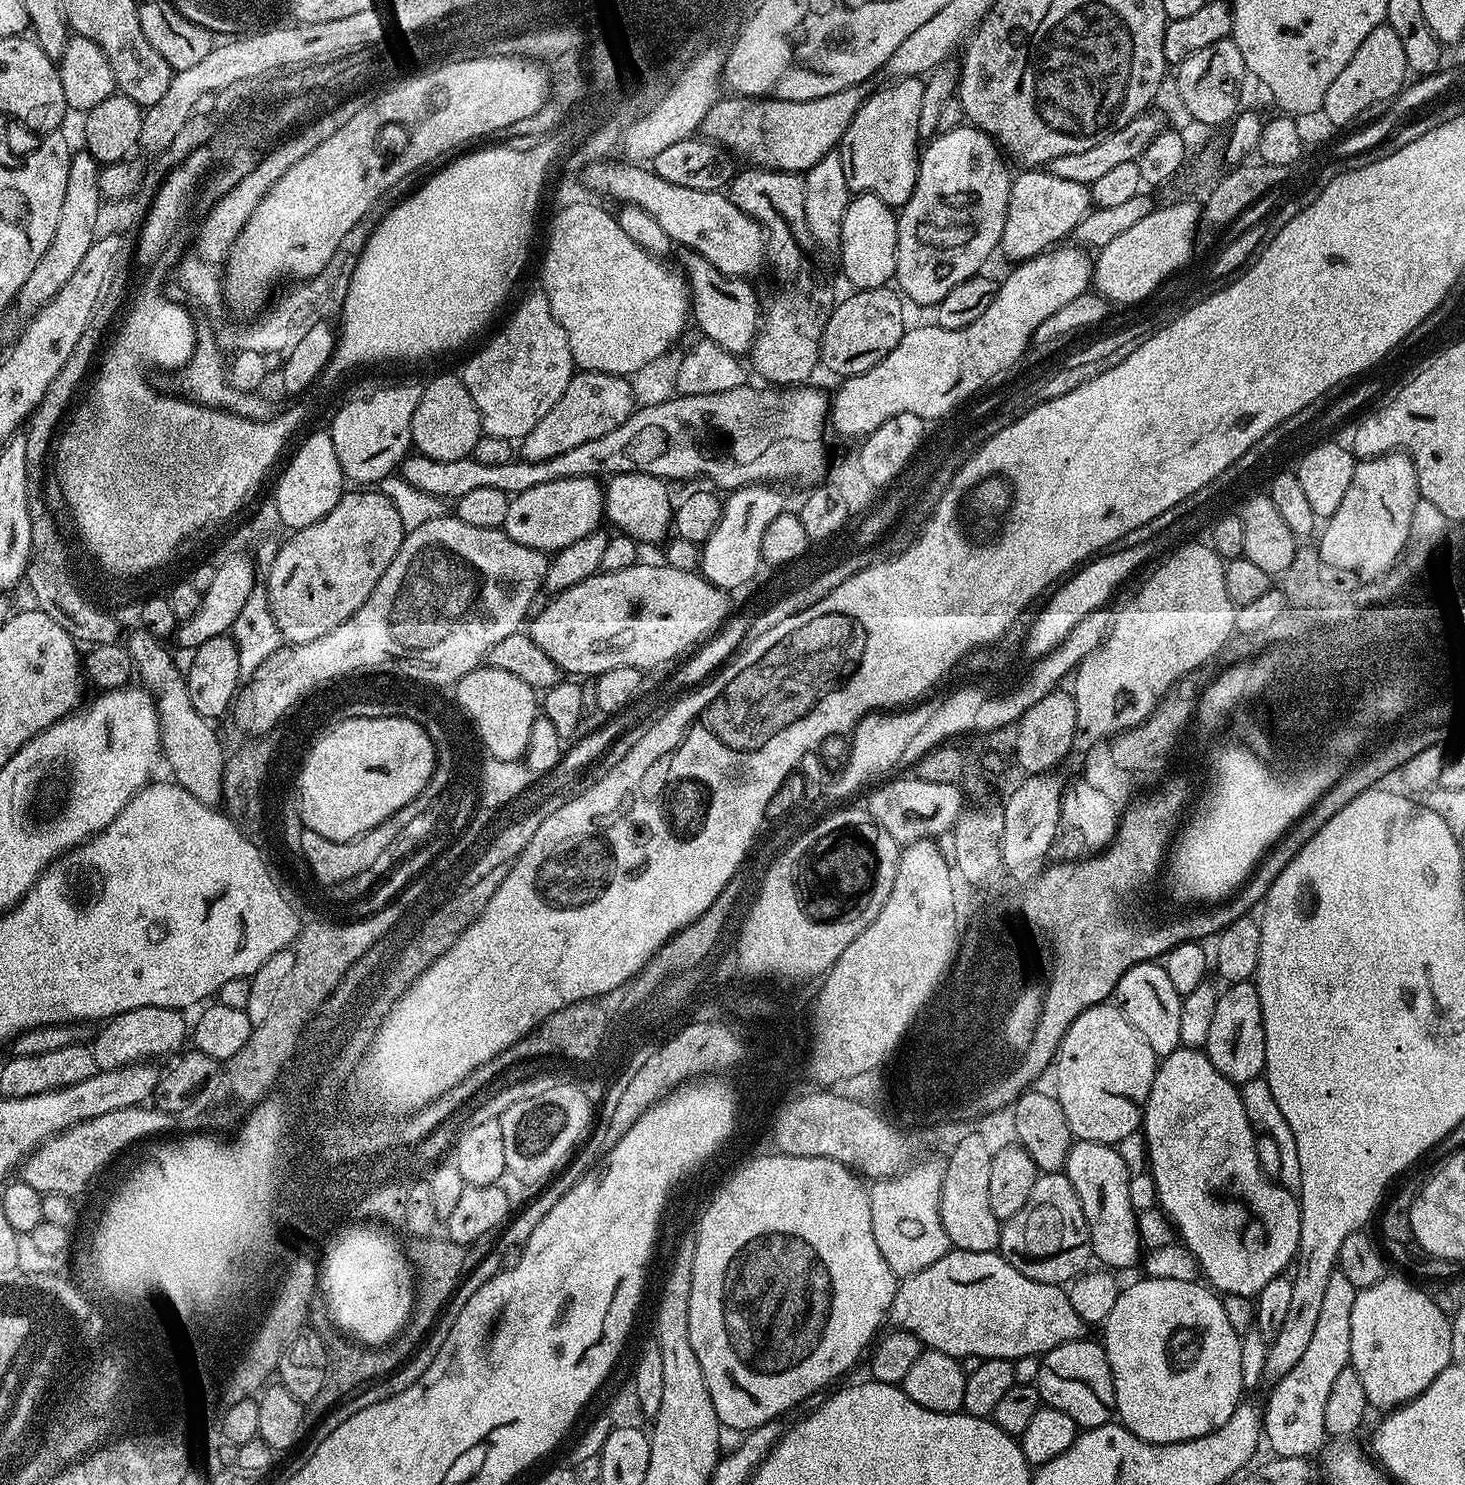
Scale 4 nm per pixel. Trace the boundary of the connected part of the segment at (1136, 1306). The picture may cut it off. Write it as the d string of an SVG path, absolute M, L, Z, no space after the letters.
M1140 1278L1137 1284L1132 1284L1129 1288L1127 1285L1121 1291L1118 1302L1114 1302L1114 1310L1110 1310L1110 1314L1104 1319L1102 1331L1104 1331L1104 1337L1102 1337L1104 1352L1108 1355L1108 1365L1112 1371L1112 1381L1116 1391L1119 1423L1129 1428L1138 1438L1151 1444L1181 1444L1184 1440L1197 1440L1200 1436L1221 1428L1230 1418L1230 1414L1234 1414L1236 1407L1242 1403L1240 1392L1245 1391L1242 1382L1242 1346L1240 1345L1242 1336L1234 1330L1234 1326L1230 1326L1230 1322L1226 1319L1223 1299L1211 1287L1196 1280L1178 1282L1170 1278L1154 1278L1153 1280Z

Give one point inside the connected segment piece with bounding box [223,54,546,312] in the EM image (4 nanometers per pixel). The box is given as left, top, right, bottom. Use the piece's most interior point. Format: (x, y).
(295, 230)

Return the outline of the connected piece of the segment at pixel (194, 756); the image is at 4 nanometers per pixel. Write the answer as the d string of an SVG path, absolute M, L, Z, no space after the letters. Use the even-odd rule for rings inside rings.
M136 630L126 647L133 665L138 669L143 687L152 693L156 701L156 713L160 716L160 741L162 756L172 767L171 779L184 788L198 802L216 806L224 799L224 761L226 751L220 745L220 736L215 732L213 721L202 718L190 702L190 690L185 673L176 665L176 660L163 648L157 637L143 630Z

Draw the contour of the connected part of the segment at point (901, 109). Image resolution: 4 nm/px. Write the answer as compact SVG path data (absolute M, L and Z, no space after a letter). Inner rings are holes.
M911 76L905 80L892 80L877 92L876 89L869 91L864 105L854 114L846 134L838 145L849 193L877 196L883 204L893 210L899 209L914 194L922 151L922 139L918 134L918 114L921 113L924 83L923 79Z

